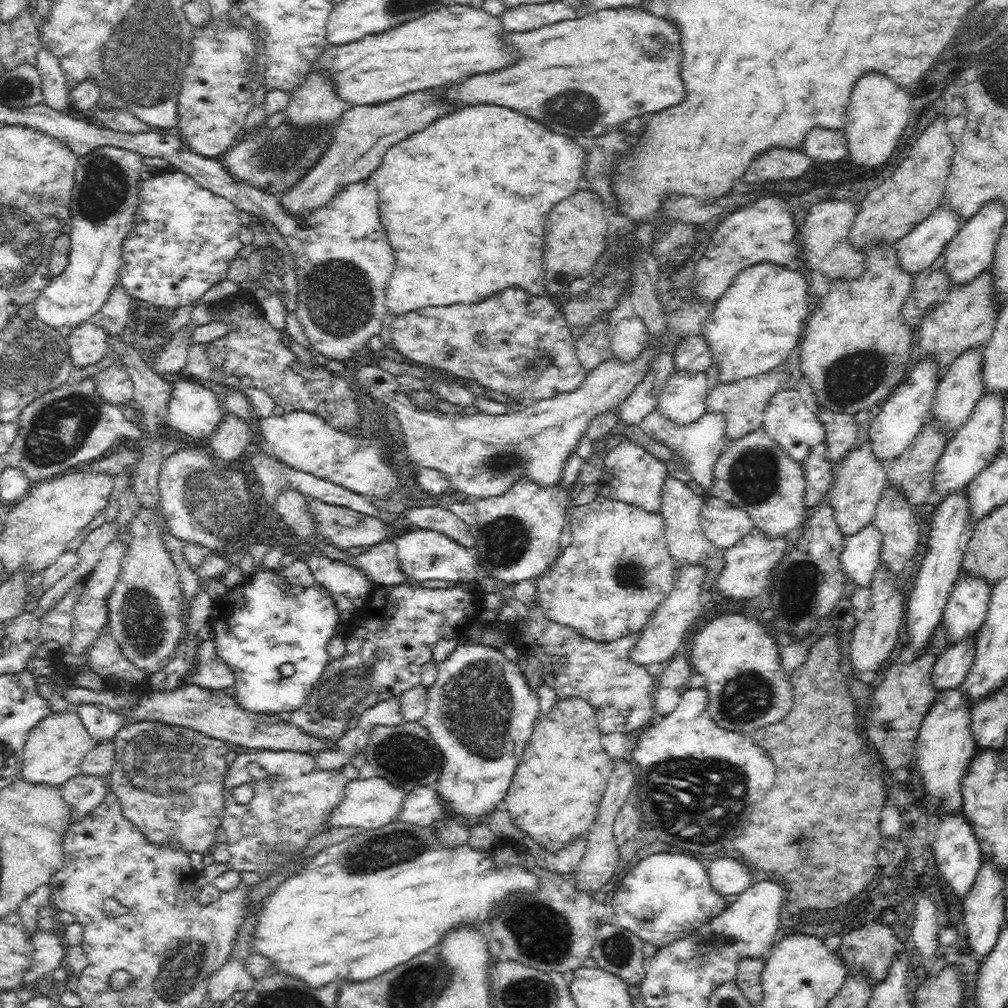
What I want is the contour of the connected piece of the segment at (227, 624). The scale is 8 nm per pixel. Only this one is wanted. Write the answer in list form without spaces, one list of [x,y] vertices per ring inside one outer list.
[[[259,568],[251,580],[248,579],[241,587],[236,587],[231,591],[228,590],[225,595],[222,595],[214,602],[213,613],[210,615],[209,620],[215,631],[217,650],[220,651],[222,658],[234,668],[235,684],[233,692],[238,695],[239,700],[241,700],[241,703],[246,708],[255,710],[256,712],[292,712],[292,710],[298,708],[302,702],[306,702],[306,696],[308,696],[312,684],[318,680],[319,676],[324,672],[324,666],[328,664],[329,656],[325,651],[325,645],[333,635],[337,636],[338,632],[338,625],[336,625],[338,616],[334,607],[334,600],[332,600],[330,596],[322,592],[317,586],[308,588],[308,590],[299,590],[298,588],[285,586],[282,579],[279,578],[279,575]]]

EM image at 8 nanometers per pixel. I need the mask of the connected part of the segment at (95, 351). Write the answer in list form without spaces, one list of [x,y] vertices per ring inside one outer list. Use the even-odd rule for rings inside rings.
[[[82,322],[72,327],[65,341],[74,368],[88,368],[100,363],[110,352],[103,328]]]

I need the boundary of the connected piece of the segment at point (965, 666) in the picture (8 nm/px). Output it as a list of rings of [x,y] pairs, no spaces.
[[[977,630],[950,642],[941,650],[933,666],[933,679],[938,689],[954,688],[962,683],[972,668],[977,653]]]

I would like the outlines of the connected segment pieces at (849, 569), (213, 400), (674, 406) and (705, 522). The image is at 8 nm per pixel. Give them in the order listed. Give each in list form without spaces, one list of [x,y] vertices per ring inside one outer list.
[[[872,520],[845,536],[841,561],[848,580],[857,585],[871,585],[881,560],[883,534]]]
[[[194,380],[170,383],[166,425],[171,432],[180,431],[197,440],[208,438],[216,430],[223,406],[214,392]]]
[[[675,370],[659,394],[659,407],[676,422],[694,422],[707,411],[706,371]]]
[[[711,494],[704,495],[701,527],[716,546],[729,549],[754,526],[750,513],[741,506]]]

